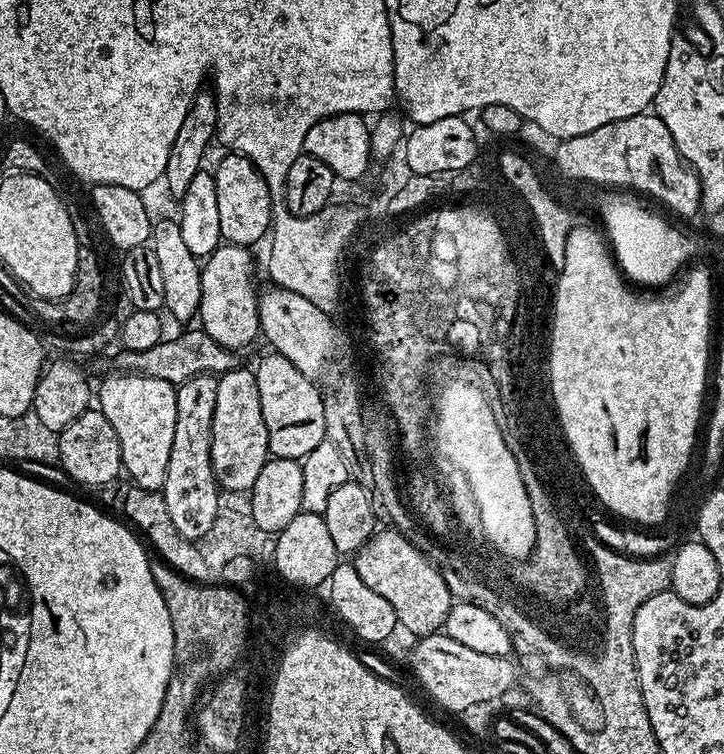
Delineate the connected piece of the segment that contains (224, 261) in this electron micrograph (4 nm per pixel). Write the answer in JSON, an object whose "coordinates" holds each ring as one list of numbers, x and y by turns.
{"coordinates":[[221,243,203,261,201,267,201,304,199,327,203,328,218,346,241,350,261,335,258,287,252,281,252,256,242,244]]}

